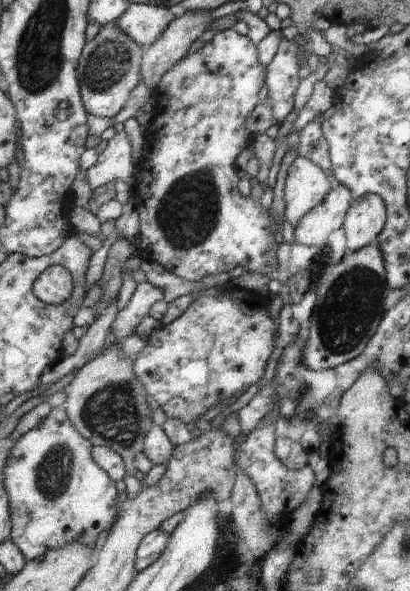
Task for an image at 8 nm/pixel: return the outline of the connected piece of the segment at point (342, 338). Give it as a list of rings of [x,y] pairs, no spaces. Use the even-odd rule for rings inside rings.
[[[376,243],[344,255],[337,263],[328,263],[314,282],[315,301],[308,318],[307,337],[303,342],[301,363],[310,370],[331,369],[357,357],[369,338],[375,333],[384,314],[383,298],[386,292],[383,257]]]

